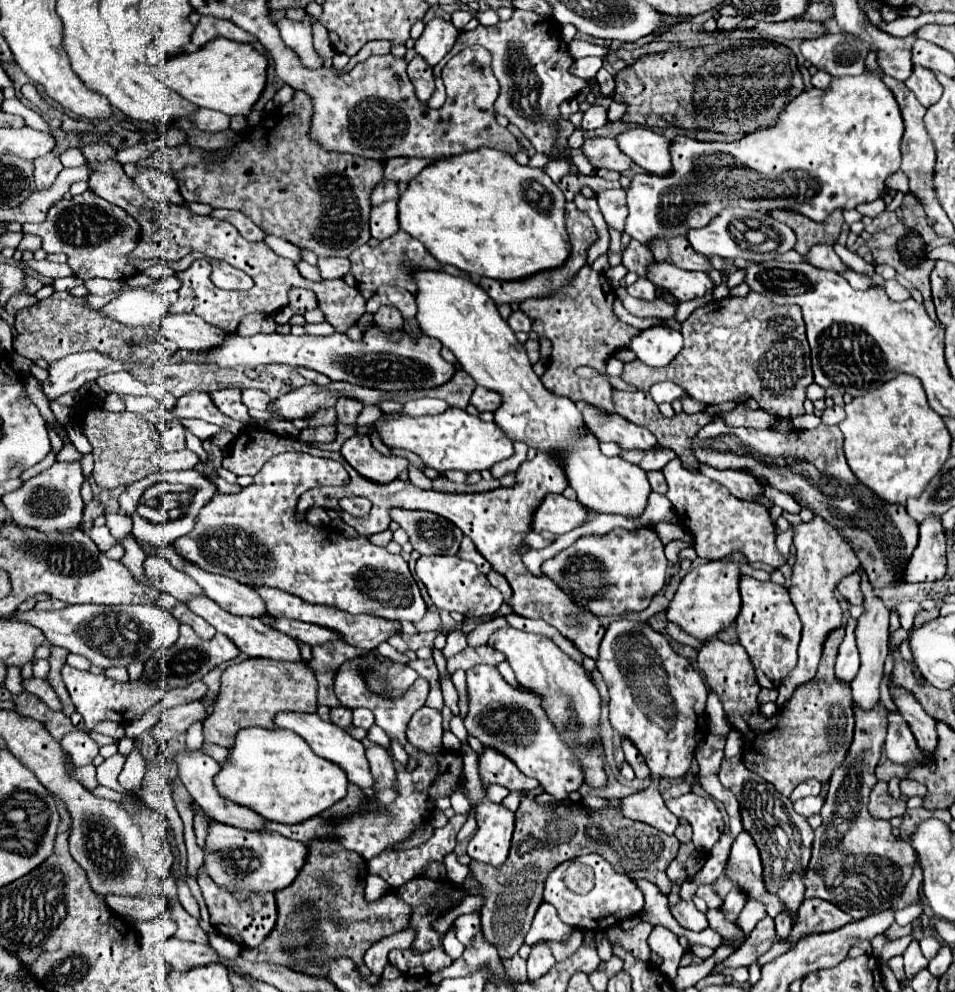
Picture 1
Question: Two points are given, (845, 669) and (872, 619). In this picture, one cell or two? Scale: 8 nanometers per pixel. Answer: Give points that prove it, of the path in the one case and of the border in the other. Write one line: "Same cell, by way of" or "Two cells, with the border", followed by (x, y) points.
Two cells, with the border (850, 684), (856, 678), (856, 675), (858, 674), (861, 665), (861, 659), (859, 656), (859, 651), (857, 648), (855, 638), (857, 620)

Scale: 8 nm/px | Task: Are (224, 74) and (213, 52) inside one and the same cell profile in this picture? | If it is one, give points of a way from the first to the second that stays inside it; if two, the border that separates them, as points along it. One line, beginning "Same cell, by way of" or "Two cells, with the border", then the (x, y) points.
Same cell, by way of (215, 63)

